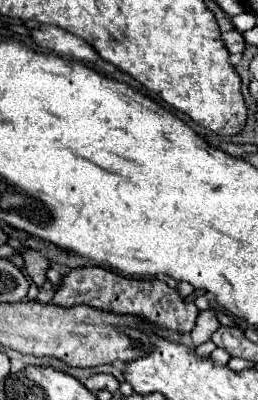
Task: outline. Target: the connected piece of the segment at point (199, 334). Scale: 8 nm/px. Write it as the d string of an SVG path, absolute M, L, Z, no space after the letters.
M209 308L209 310L205 310L205 312L199 312L199 316L197 316L197 324L195 324L195 328L191 330L189 336L191 336L193 344L199 346L199 344L211 340L211 334L213 334L217 328L219 328L217 312Z

